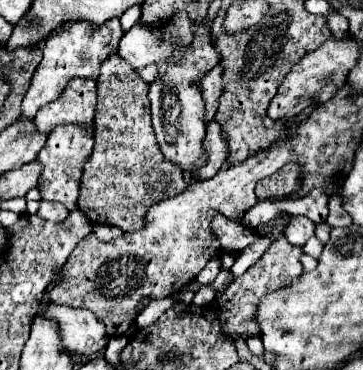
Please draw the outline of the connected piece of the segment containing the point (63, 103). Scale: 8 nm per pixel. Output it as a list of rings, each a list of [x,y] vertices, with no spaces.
[[[70,79],[66,91],[36,113],[34,125],[40,133],[50,133],[56,125],[80,125],[94,135],[94,109],[96,81]]]

